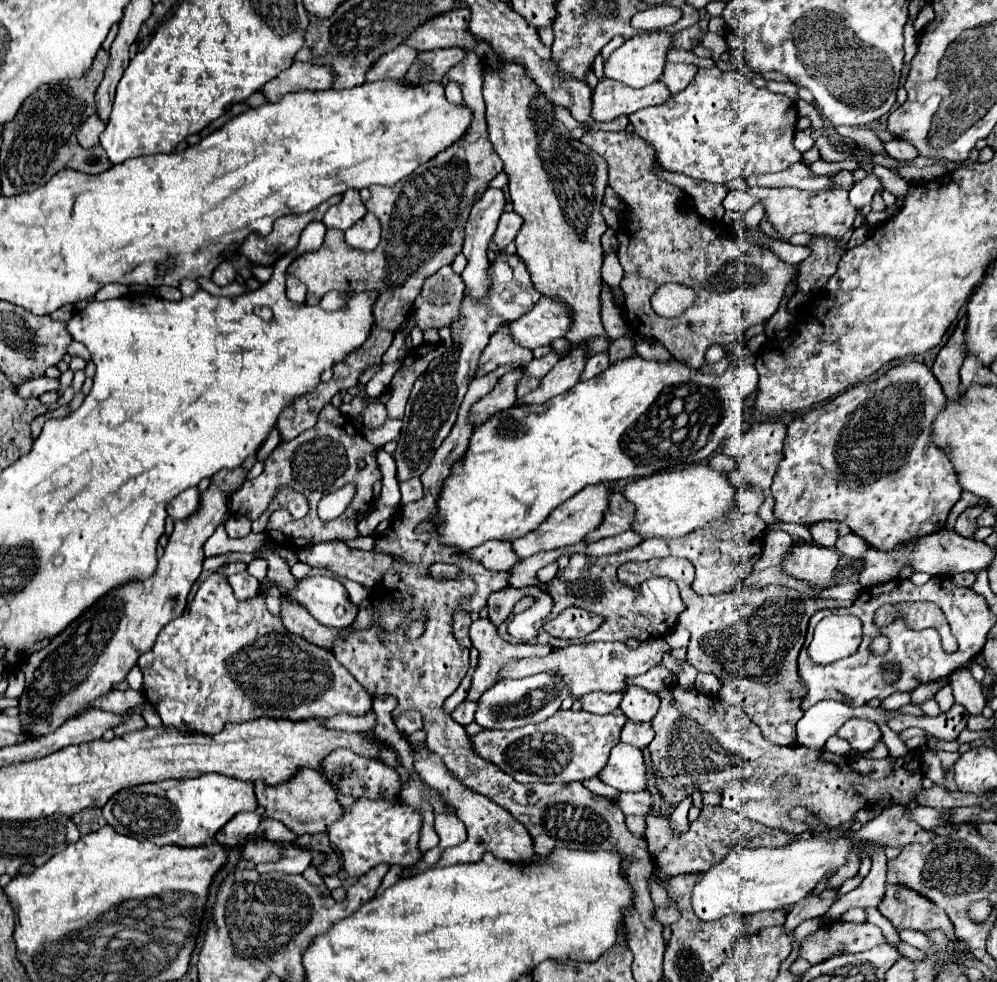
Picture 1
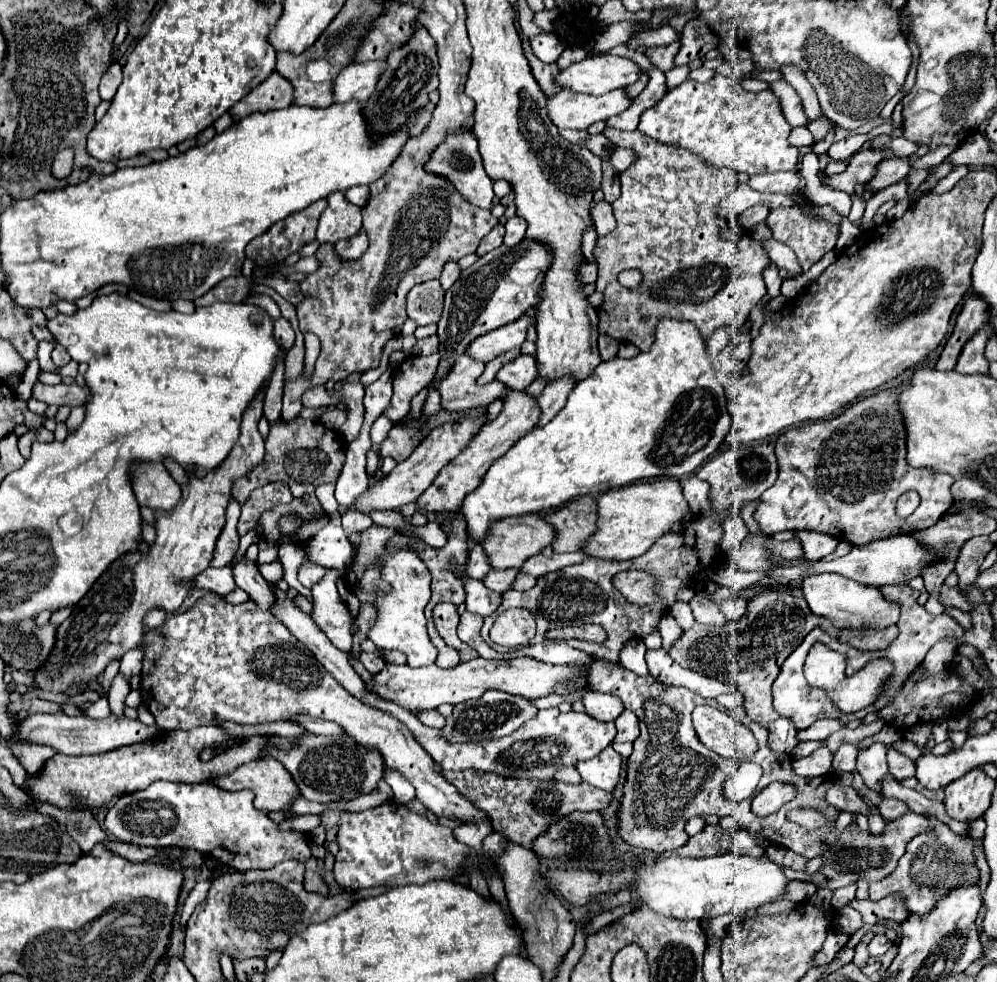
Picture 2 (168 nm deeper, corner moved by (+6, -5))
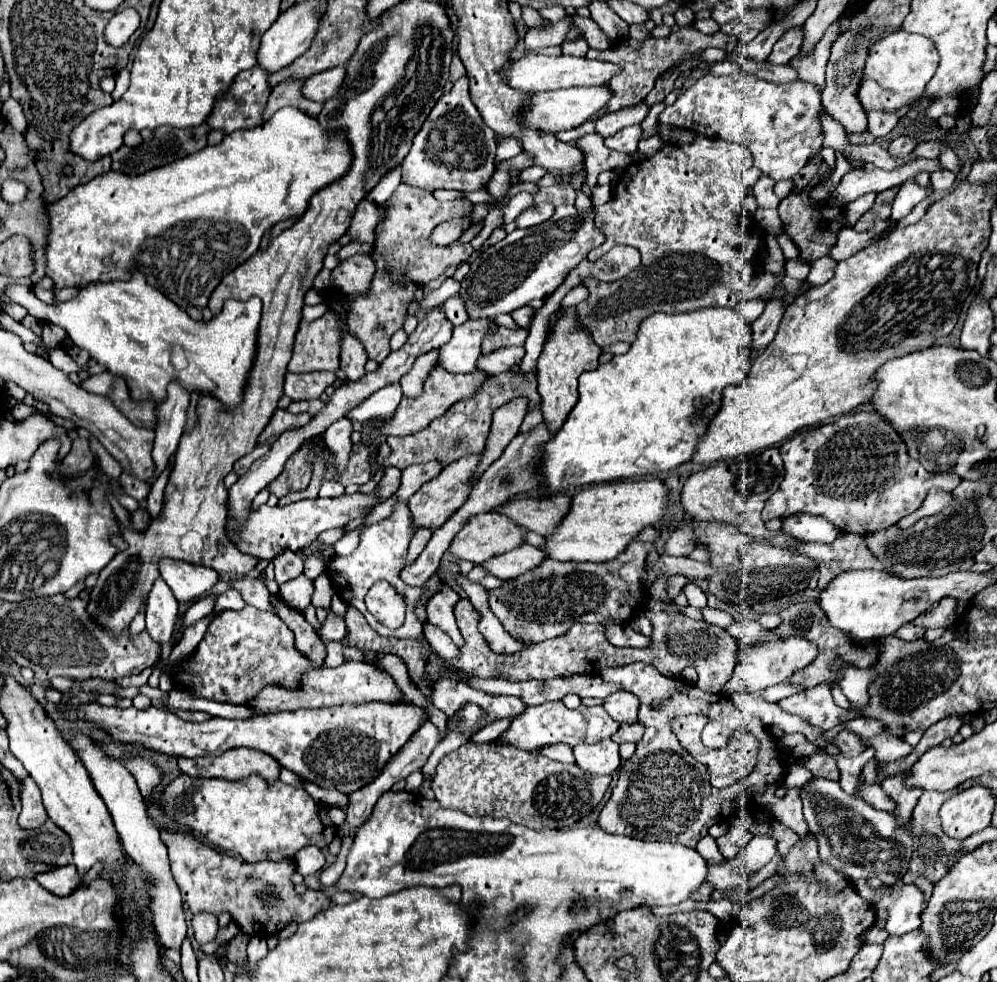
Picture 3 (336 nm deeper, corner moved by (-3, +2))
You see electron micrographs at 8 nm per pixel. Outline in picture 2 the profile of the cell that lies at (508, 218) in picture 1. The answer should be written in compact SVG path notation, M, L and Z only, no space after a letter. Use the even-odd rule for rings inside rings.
M522 217L508 219L508 223L506 223L506 235L504 235L504 245L514 247L516 243L520 243L524 239L524 235L526 235L526 227L528 225L524 225Z

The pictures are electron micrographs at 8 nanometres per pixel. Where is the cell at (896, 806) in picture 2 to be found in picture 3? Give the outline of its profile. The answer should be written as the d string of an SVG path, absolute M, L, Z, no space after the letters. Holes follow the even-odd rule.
M865 784L863 786L863 800L867 800L873 808L877 810L885 810L885 812L895 812L897 802L889 798L889 794L885 794L885 790L881 790L879 784Z

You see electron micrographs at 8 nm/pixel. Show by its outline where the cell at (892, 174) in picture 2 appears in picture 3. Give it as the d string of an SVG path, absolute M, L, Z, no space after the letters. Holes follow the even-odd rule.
M931 140L931 142L919 142L917 144L917 148L913 150L913 154L917 156L917 158L937 158L939 156L939 150L941 150L941 144L939 142L935 142L935 140Z

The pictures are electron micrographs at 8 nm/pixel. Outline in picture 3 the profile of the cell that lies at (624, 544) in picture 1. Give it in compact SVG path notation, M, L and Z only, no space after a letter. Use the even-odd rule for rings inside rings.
M523 544L517 550L511 550L509 554L501 554L501 558L493 558L489 562L485 562L483 566L489 570L489 574L499 576L499 578L515 578L525 574L529 568L539 566L543 560L547 560L549 556L545 556L547 552L531 546L531 544Z

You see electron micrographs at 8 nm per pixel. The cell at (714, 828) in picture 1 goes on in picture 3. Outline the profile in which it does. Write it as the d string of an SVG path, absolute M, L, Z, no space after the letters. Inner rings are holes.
M733 826L725 836L721 836L717 842L719 842L719 850L723 852L725 858L737 858L741 848L745 848L751 840L751 832L743 826Z

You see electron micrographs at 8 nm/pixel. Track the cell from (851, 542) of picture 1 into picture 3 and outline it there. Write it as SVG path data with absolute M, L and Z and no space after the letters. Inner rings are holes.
M797 514L797 516L785 518L783 530L791 538L801 540L801 542L831 544L839 536L839 530L829 520L821 516L811 516L811 514Z

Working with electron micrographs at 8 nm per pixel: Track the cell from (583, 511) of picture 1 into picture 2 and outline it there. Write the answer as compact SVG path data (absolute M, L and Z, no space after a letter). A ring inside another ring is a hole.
M534 513L528 517L508 517L508 521L496 521L492 525L492 533L488 533L488 541L482 541L482 549L490 561L492 569L508 569L508 567L522 567L522 563L540 553L544 547L548 547L554 539L554 529L548 525L542 515Z

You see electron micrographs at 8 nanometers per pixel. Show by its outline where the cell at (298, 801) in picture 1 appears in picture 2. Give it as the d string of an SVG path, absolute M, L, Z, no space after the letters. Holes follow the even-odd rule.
M262 757L260 761L248 761L226 773L224 777L216 777L216 781L206 781L220 785L222 789L252 789L256 799L254 807L260 811L280 811L284 805L292 803L298 797L298 787L292 775L272 757Z

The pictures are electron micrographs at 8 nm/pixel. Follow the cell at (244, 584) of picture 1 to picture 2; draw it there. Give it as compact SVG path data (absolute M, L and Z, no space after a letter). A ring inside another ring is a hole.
M208 567L204 573L192 579L192 589L204 589L204 591L214 591L218 595L228 595L230 591L236 589L236 583L230 567L222 567L222 569Z

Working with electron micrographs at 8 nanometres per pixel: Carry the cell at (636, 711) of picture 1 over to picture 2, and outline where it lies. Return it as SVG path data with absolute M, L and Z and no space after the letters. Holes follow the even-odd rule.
M624 711L616 721L616 729L618 729L618 733L616 733L616 737L614 737L614 743L624 743L624 741L634 741L636 737L638 737L638 733L640 733L640 729L638 729L638 719L636 719L636 715L632 713L632 711Z

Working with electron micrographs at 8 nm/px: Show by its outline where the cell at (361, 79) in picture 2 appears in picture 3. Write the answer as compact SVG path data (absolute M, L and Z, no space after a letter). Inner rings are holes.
M345 66L323 70L323 72L313 74L311 78L305 80L303 94L307 98L311 98L311 100L327 102L327 100L331 100L339 92L343 80L345 80Z

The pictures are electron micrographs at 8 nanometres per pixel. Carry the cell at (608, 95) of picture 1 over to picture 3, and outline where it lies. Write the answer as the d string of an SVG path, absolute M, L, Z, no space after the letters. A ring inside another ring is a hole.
M597 86L597 88L567 88L567 90L551 90L551 92L541 92L535 94L531 100L531 106L525 108L523 122L527 126L537 126L541 130L571 130L577 128L579 124L587 122L591 116L601 112L607 102L613 98L613 92L607 86Z

